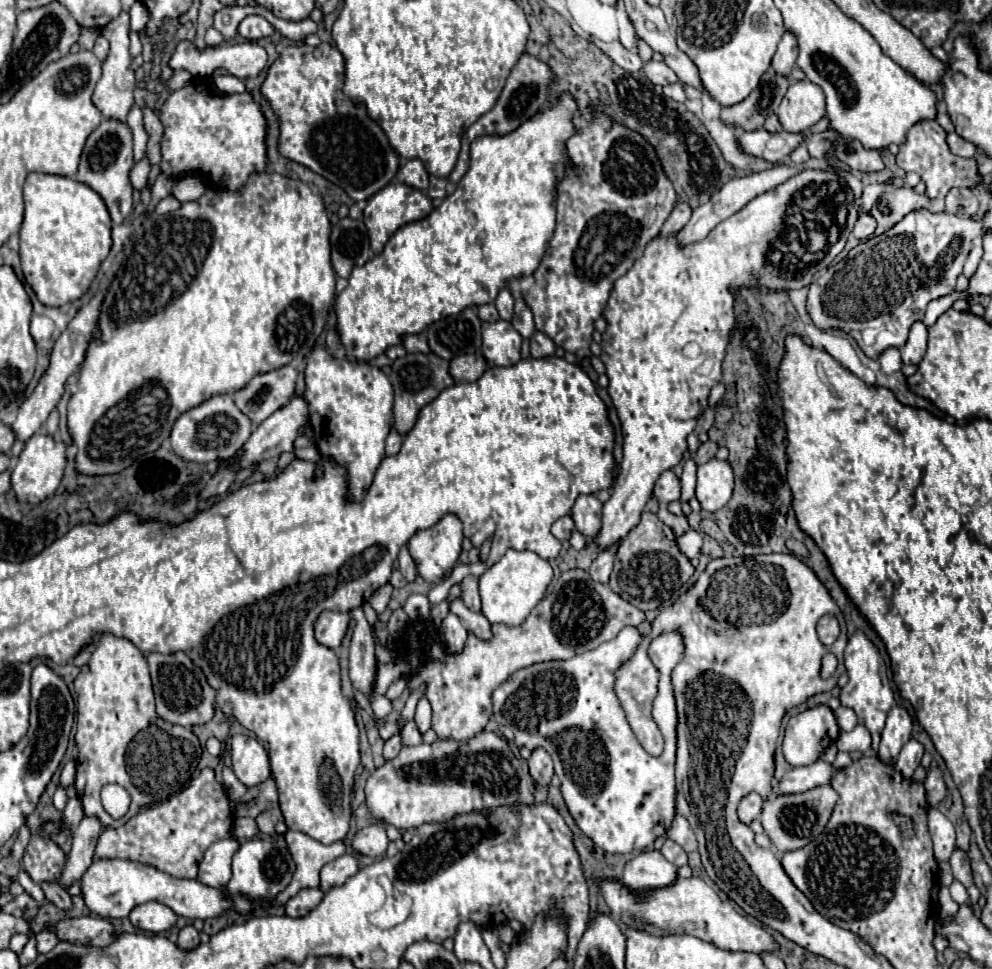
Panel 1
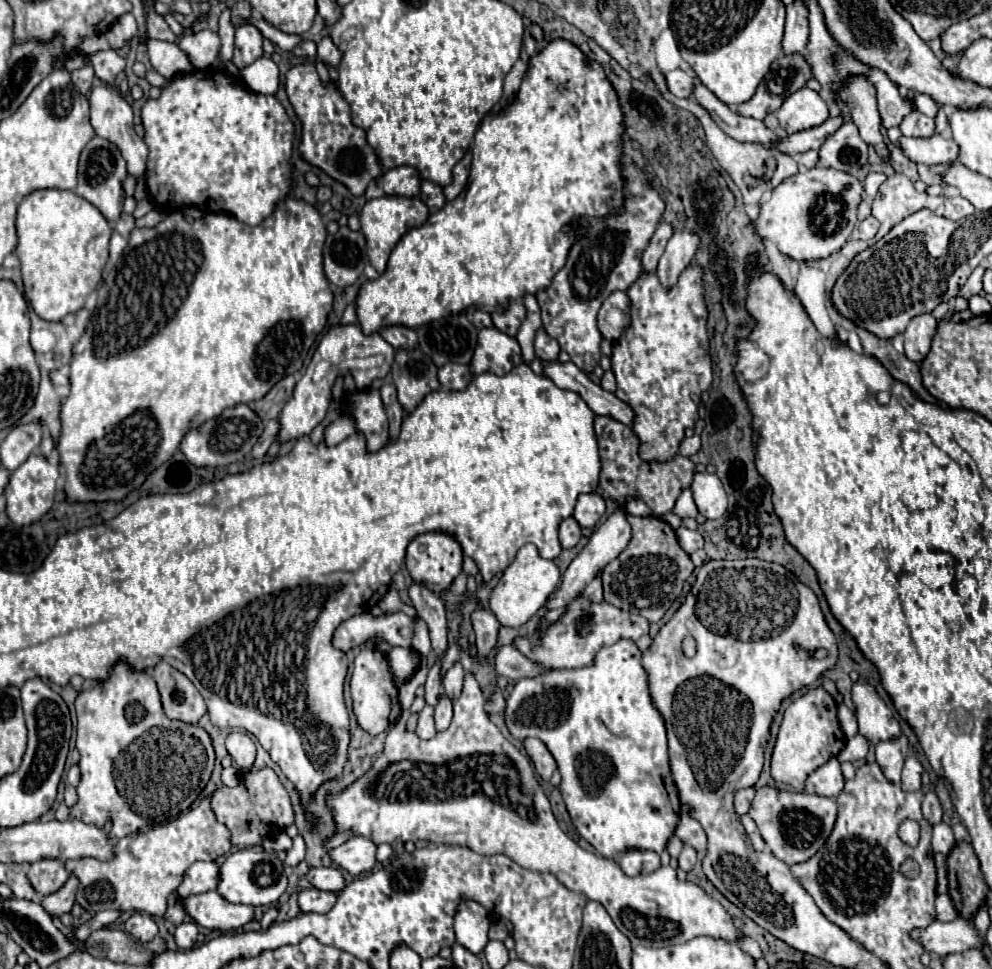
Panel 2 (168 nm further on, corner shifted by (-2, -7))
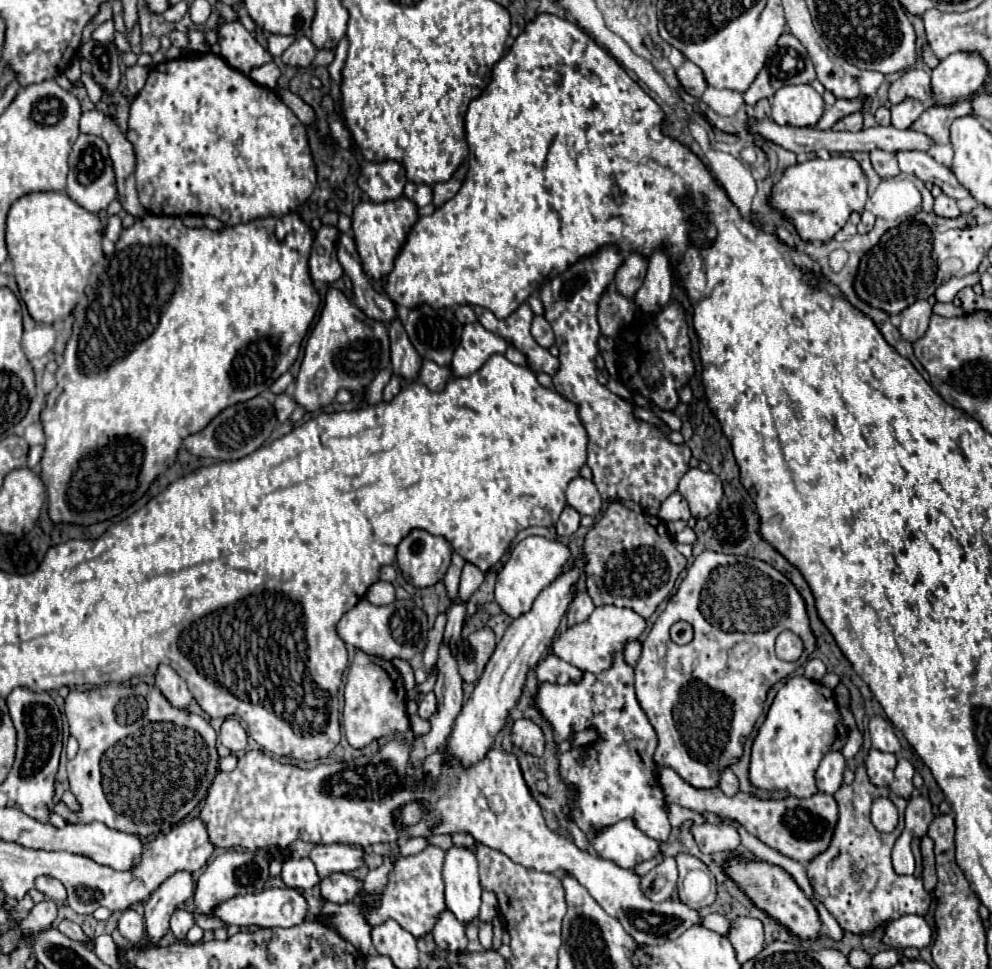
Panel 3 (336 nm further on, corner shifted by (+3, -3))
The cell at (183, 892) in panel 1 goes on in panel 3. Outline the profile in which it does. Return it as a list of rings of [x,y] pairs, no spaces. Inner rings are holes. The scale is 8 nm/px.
[[[265,889],[261,893],[251,893],[243,897],[233,897],[215,909],[215,915],[229,925],[257,925],[257,927],[293,927],[305,921],[309,905],[297,889]]]

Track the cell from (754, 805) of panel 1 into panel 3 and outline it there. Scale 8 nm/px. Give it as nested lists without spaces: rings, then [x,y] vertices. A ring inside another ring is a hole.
[[[725,767],[725,769],[721,771],[721,777],[719,777],[719,789],[721,789],[727,797],[733,797],[733,795],[739,791],[739,781],[737,781],[735,773],[733,773],[729,767]]]

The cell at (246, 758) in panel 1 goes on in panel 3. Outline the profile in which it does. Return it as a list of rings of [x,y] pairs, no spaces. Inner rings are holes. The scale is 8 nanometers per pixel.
[[[227,717],[223,721],[221,731],[219,731],[219,739],[227,749],[231,749],[231,753],[239,753],[247,745],[247,733],[241,727],[241,723],[237,719],[233,719],[233,717]]]

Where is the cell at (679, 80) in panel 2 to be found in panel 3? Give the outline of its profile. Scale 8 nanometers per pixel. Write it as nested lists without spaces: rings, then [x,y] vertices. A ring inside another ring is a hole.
[[[685,61],[683,67],[677,69],[677,77],[679,77],[683,89],[693,97],[701,97],[703,91],[707,89],[707,81],[703,77],[703,71],[691,61]]]

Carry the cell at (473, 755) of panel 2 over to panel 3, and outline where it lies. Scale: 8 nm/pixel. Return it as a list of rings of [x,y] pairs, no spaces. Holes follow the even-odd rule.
[[[401,737],[391,739],[387,745],[379,749],[373,757],[357,757],[349,763],[329,763],[317,765],[315,769],[301,769],[293,763],[281,763],[263,751],[249,751],[239,757],[237,767],[231,773],[219,773],[211,785],[211,795],[207,793],[205,805],[201,809],[199,819],[207,827],[209,841],[215,849],[267,849],[267,847],[289,847],[295,839],[311,841],[311,843],[351,843],[359,847],[369,847],[375,843],[395,843],[399,837],[427,837],[431,825],[439,821],[439,827],[433,829],[439,833],[459,833],[467,831],[475,837],[475,841],[505,853],[513,863],[519,863],[527,869],[537,869],[545,873],[567,871],[571,873],[589,895],[619,923],[623,929],[639,943],[639,945],[663,945],[667,939],[677,939],[691,925],[701,923],[701,917],[695,909],[681,903],[677,897],[667,899],[663,903],[653,903],[641,895],[637,887],[641,877],[637,877],[629,869],[621,869],[615,863],[591,855],[587,851],[577,849],[569,839],[547,829],[541,807],[531,797],[529,787],[523,781],[517,757],[505,751],[491,749],[483,761],[469,769],[451,767],[445,761],[445,751],[437,751],[421,771],[413,771],[409,767],[409,747],[411,741],[403,741]],[[413,799],[419,799],[425,805],[425,817],[421,823],[413,827],[397,827],[393,825],[393,811]]]

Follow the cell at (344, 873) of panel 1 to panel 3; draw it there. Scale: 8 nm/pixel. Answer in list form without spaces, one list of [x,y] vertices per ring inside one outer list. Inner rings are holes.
[[[309,857],[303,859],[287,859],[281,869],[281,879],[287,887],[293,889],[311,889],[319,883],[319,875]]]

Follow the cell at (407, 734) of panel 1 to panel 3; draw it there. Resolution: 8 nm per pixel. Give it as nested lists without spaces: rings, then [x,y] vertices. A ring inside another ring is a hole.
[[[427,693],[425,699],[419,703],[419,715],[423,719],[429,719],[429,715],[433,715],[433,711],[435,711],[435,695]]]

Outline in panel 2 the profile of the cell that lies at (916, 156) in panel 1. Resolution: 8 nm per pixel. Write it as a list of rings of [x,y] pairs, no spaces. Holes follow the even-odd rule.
[[[914,111],[914,115],[908,115],[902,121],[900,131],[904,133],[904,137],[926,139],[926,137],[932,137],[936,133],[936,125],[934,125],[934,119],[922,115],[920,111]]]

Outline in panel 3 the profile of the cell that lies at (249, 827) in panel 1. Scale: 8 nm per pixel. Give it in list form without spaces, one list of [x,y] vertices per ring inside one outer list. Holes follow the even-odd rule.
[[[333,843],[333,845],[315,845],[311,851],[311,861],[317,867],[317,875],[321,879],[329,877],[331,873],[351,873],[363,865],[363,849],[345,845],[345,843]]]

